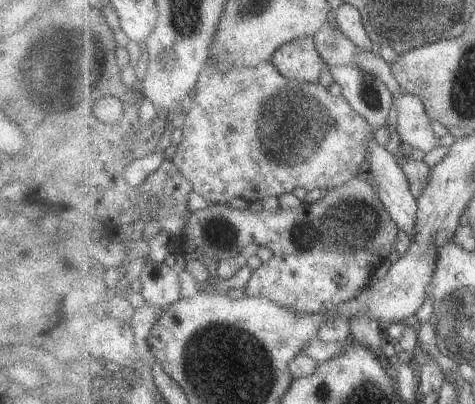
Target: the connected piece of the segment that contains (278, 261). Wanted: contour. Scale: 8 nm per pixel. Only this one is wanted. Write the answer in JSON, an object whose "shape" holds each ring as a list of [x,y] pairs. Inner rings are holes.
{"shape":[[[360,175],[341,186],[328,189],[324,197],[308,206],[299,205],[290,209],[277,207],[251,212],[249,207],[233,209],[230,205],[208,204],[191,214],[183,238],[175,244],[186,248],[181,254],[187,262],[206,258],[214,258],[216,261],[222,257],[236,258],[236,252],[249,244],[266,247],[273,255],[253,270],[246,294],[267,298],[291,310],[293,314],[321,314],[339,306],[339,303],[353,300],[365,287],[373,283],[373,273],[395,250],[399,229],[398,224],[393,222],[393,218],[385,210],[383,202],[379,200],[375,188],[371,186],[370,177]]]}

